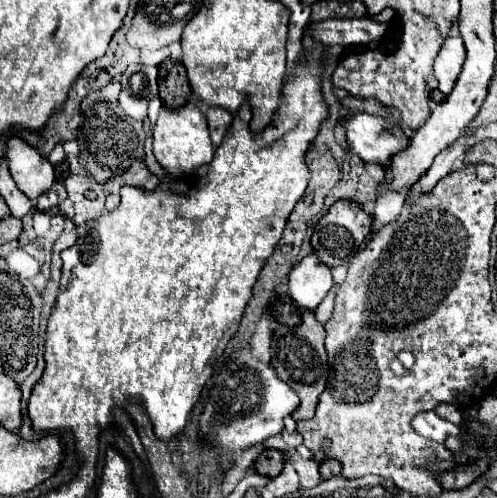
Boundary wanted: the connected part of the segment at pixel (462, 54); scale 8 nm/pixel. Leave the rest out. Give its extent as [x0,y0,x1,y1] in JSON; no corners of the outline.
[434,35,466,95]

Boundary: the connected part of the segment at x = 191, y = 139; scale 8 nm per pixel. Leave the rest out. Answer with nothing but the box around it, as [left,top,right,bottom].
[154,103,214,179]

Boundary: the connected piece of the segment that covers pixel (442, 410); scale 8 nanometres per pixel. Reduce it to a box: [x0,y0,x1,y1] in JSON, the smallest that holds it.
[434,403,462,425]

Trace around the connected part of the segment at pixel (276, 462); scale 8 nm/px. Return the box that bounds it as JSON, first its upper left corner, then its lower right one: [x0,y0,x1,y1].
[254,449,288,477]

